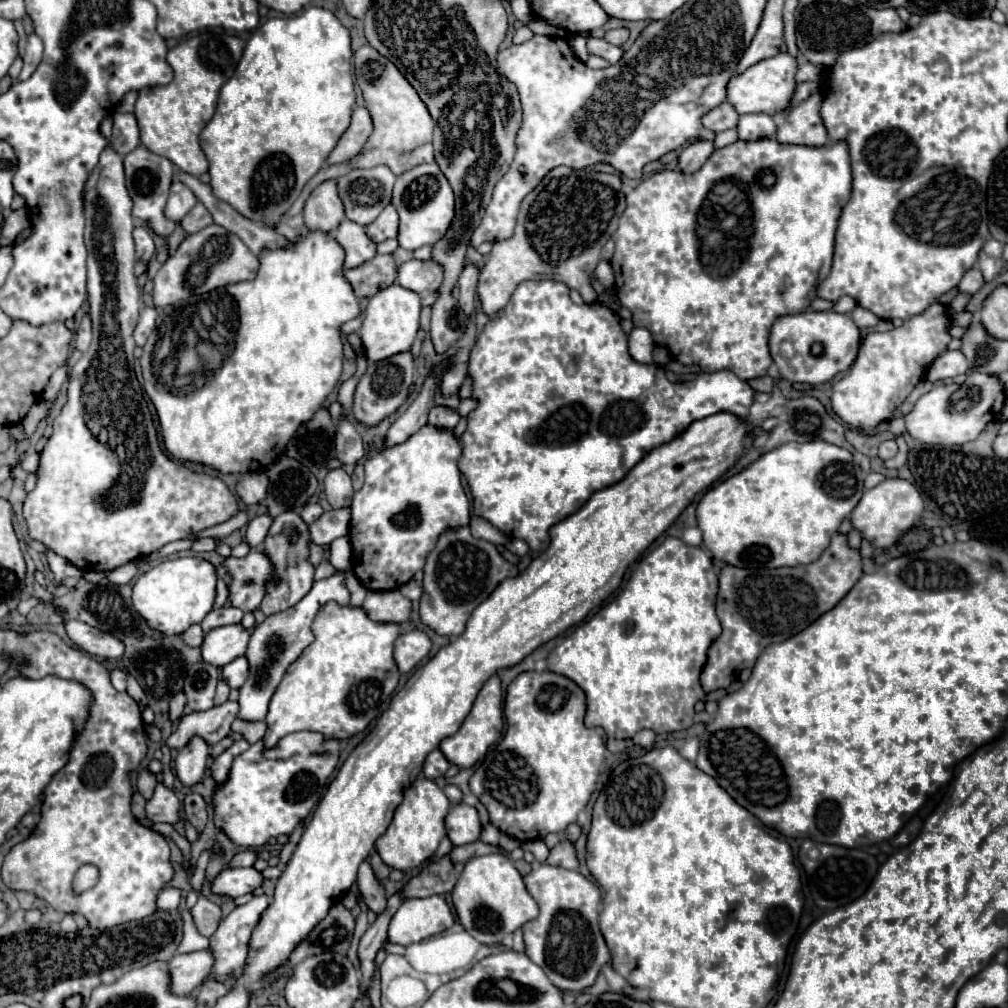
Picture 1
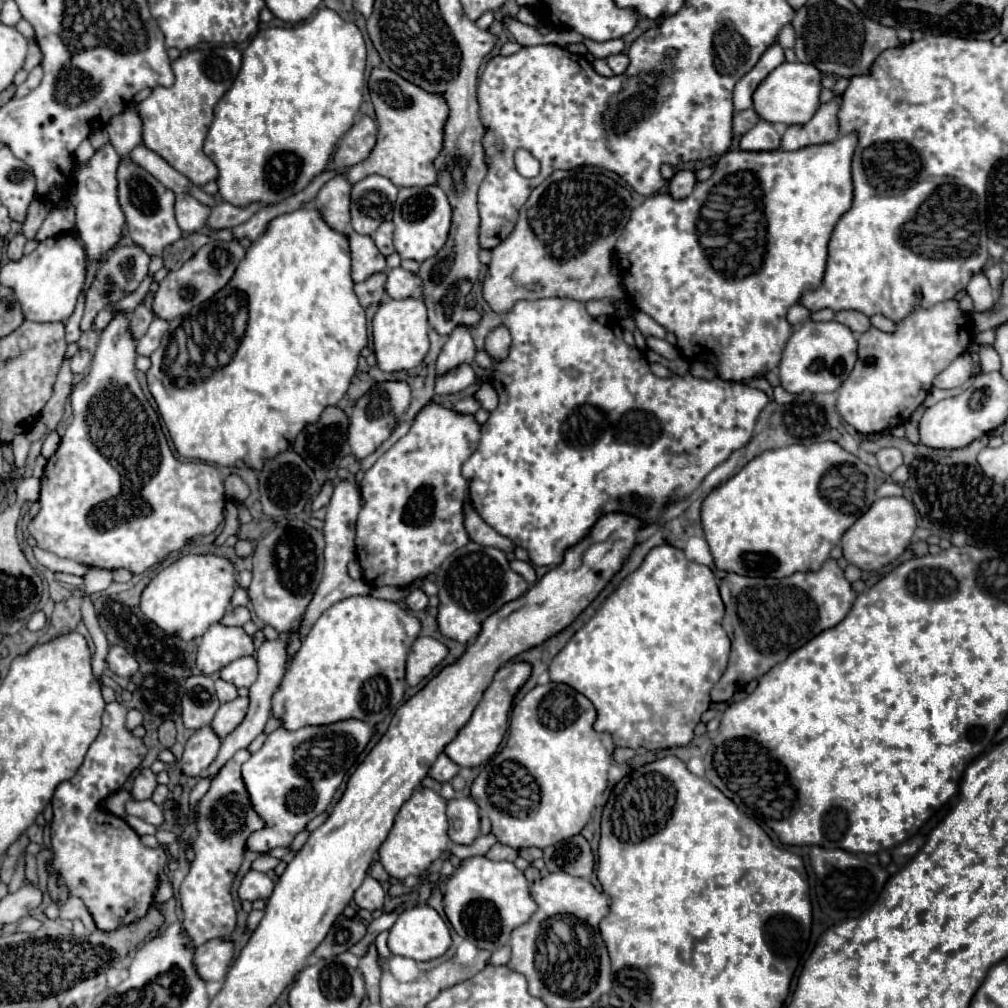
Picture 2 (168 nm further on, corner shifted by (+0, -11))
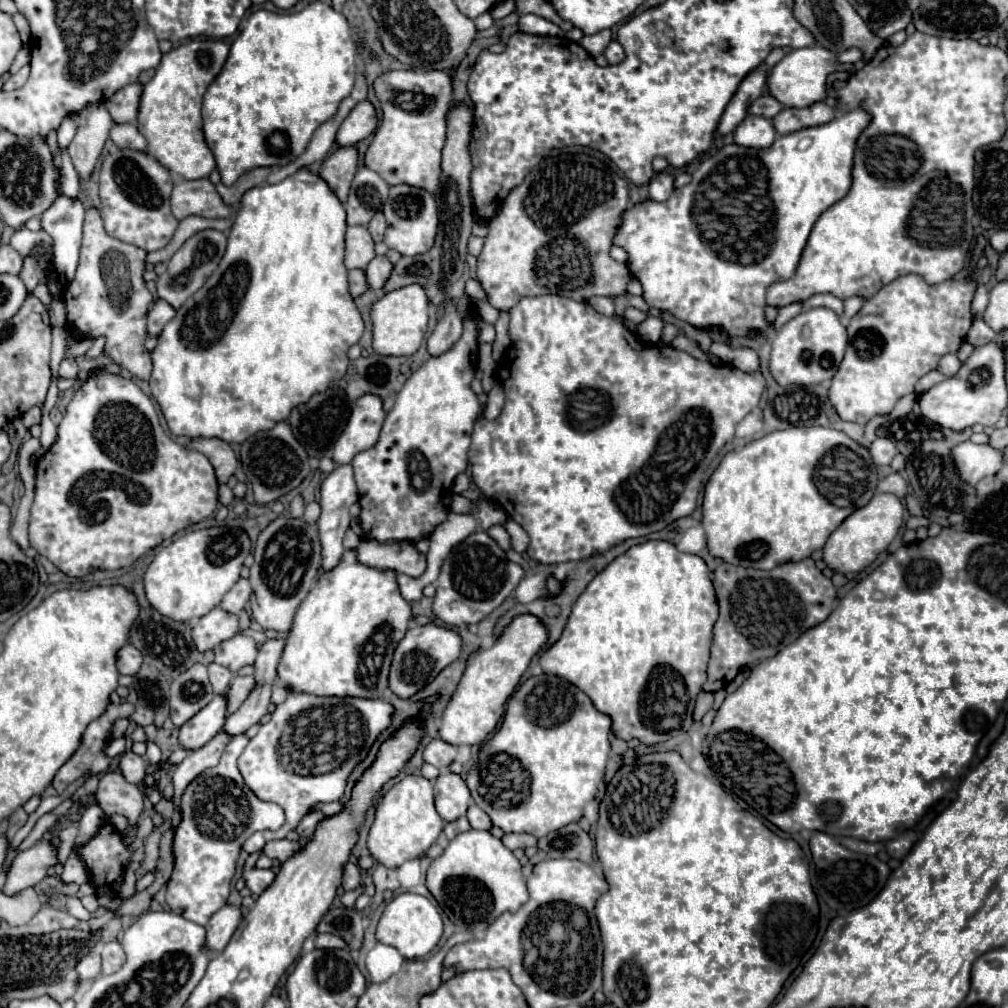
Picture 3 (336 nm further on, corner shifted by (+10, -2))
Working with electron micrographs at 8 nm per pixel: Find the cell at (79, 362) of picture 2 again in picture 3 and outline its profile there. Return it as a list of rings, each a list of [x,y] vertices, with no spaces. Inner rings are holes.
[[[66,357],[66,359],[60,363],[58,375],[60,375],[60,377],[74,379],[74,377],[78,375],[78,363],[76,363],[76,359],[74,359],[74,357]]]

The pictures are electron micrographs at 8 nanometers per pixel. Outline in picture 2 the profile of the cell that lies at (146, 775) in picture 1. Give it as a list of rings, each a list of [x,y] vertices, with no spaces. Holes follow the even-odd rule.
[[[142,768],[134,778],[132,796],[140,798],[140,800],[146,800],[146,798],[152,796],[154,788],[156,788],[156,774],[150,768]]]

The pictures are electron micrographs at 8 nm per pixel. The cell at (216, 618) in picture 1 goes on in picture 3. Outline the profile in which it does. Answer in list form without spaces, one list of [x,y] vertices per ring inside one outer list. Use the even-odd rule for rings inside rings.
[[[240,579],[240,581],[224,595],[220,607],[226,609],[228,613],[240,613],[240,611],[246,607],[246,603],[248,603],[250,593],[252,593],[250,583],[248,583],[246,579]]]

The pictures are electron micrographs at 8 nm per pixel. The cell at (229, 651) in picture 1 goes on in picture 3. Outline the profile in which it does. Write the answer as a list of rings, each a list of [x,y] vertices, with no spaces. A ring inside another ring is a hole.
[[[214,607],[210,613],[200,617],[192,627],[194,645],[200,653],[218,647],[222,641],[228,641],[238,633],[240,633],[238,617],[232,613],[226,613],[220,607]]]

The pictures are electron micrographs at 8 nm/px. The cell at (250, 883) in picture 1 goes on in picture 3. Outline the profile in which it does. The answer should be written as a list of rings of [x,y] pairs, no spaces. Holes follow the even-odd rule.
[[[262,850],[256,851],[256,853],[252,853],[252,855],[246,859],[246,863],[244,863],[244,873],[242,873],[242,877],[244,877],[244,881],[246,881],[246,887],[248,887],[254,895],[260,895],[260,893],[272,883],[272,879],[274,879],[274,871],[272,871],[272,869],[258,869],[258,867],[256,867],[256,859],[262,855]]]

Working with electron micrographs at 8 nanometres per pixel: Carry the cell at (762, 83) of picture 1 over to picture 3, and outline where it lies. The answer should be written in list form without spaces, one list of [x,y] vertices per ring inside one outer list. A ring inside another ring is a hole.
[[[804,47],[804,49],[794,49],[784,55],[780,63],[776,63],[766,79],[766,91],[770,97],[780,101],[786,107],[808,107],[816,101],[824,101],[826,97],[826,79],[834,71],[836,65],[836,55],[822,49],[822,47]]]

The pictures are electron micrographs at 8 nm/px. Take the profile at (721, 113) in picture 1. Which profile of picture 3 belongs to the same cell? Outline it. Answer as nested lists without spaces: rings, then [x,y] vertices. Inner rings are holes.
[[[762,95],[762,97],[758,97],[752,105],[750,105],[750,109],[748,109],[748,113],[752,113],[752,115],[762,115],[762,117],[766,117],[766,119],[772,119],[776,113],[780,113],[784,107],[774,99],[774,97],[770,97],[770,95]]]

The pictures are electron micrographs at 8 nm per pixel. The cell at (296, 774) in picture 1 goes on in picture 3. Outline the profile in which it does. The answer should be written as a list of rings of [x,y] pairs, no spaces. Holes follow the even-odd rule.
[[[290,693],[288,699],[276,705],[276,711],[270,715],[270,721],[260,725],[260,731],[250,739],[248,747],[238,757],[238,769],[244,777],[244,783],[254,791],[262,801],[278,803],[286,813],[286,823],[278,831],[258,831],[244,841],[246,853],[256,853],[264,843],[272,839],[284,839],[288,831],[294,831],[300,819],[310,811],[318,801],[338,801],[344,793],[346,779],[354,765],[362,761],[376,741],[376,737],[390,725],[392,705],[384,699],[356,699],[356,697],[314,697],[308,693]]]

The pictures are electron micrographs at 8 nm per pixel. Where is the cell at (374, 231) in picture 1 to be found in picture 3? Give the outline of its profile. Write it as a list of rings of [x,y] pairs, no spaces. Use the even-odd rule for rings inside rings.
[[[376,213],[376,215],[372,217],[372,221],[368,223],[368,231],[370,231],[370,235],[372,235],[372,239],[374,239],[376,243],[382,241],[384,231],[386,231],[386,219],[384,219],[382,213]]]

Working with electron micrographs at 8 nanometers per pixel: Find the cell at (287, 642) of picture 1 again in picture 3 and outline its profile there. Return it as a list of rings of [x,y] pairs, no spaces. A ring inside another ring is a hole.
[[[220,731],[214,739],[210,739],[204,747],[196,749],[196,751],[190,751],[188,757],[176,765],[176,771],[172,775],[172,785],[174,785],[174,795],[176,799],[184,793],[184,789],[188,787],[188,783],[198,777],[204,769],[208,767],[214,767],[218,761],[220,761],[220,755],[222,755],[222,749],[226,749],[228,741],[232,737],[224,731]]]

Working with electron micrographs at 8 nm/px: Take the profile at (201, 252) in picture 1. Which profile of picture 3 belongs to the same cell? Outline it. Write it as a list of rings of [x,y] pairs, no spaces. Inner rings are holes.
[[[206,229],[206,231],[200,231],[200,233],[192,235],[172,255],[172,259],[168,261],[166,273],[158,275],[158,279],[156,279],[156,295],[158,295],[158,299],[162,299],[168,305],[172,305],[174,309],[178,309],[190,295],[194,295],[206,283],[210,273],[214,273],[220,259],[224,257],[224,251],[226,251],[226,235],[222,231]]]

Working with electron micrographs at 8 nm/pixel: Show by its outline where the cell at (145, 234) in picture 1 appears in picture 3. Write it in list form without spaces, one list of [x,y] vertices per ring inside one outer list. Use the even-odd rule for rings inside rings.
[[[88,209],[84,219],[84,239],[76,277],[64,289],[68,323],[82,331],[84,337],[104,335],[106,353],[118,365],[124,365],[132,375],[140,379],[148,379],[152,371],[150,353],[144,349],[146,311],[152,301],[152,295],[148,295],[148,289],[144,287],[142,279],[144,257],[144,249],[110,237],[102,227],[98,211]]]

